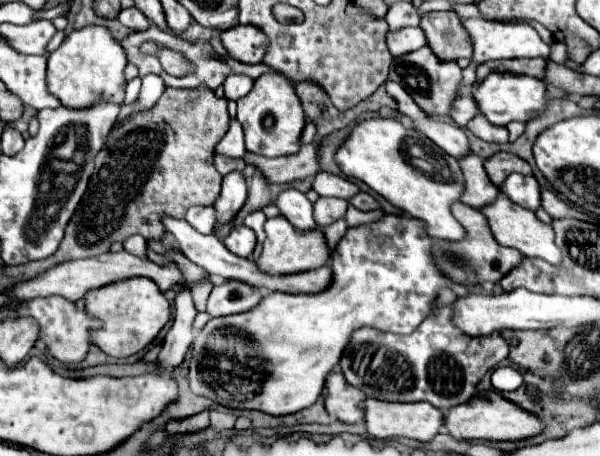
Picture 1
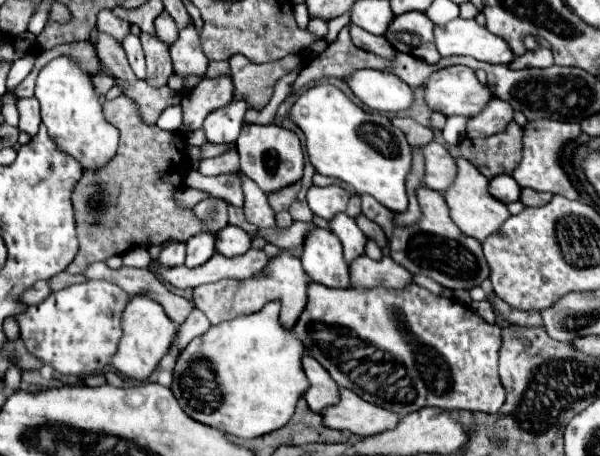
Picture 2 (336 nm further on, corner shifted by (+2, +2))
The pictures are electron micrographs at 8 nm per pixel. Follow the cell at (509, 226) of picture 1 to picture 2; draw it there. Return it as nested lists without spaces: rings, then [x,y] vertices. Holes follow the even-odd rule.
[[[463,157],[457,159],[457,165],[459,165],[459,173],[457,173],[457,179],[455,183],[443,193],[447,205],[449,205],[449,211],[451,211],[451,217],[453,221],[457,223],[457,227],[469,235],[469,237],[475,237],[479,243],[483,243],[489,235],[493,235],[497,229],[501,229],[501,225],[509,219],[509,209],[505,203],[497,201],[491,193],[489,193],[489,179],[483,177],[469,161],[465,161]]]

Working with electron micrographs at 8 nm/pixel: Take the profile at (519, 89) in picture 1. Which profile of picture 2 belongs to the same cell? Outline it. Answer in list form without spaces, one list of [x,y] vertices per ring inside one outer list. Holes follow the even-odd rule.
[[[461,65],[433,73],[425,87],[427,105],[443,115],[475,117],[493,99],[491,89],[479,83],[475,71]]]

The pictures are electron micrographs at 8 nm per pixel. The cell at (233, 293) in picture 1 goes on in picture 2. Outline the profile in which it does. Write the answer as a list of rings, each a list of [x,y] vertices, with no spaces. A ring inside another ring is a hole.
[[[195,307],[191,311],[191,315],[179,325],[179,349],[185,349],[185,345],[189,345],[189,341],[193,337],[203,335],[209,327],[211,327],[211,323],[205,317],[205,313],[201,313],[201,309]]]

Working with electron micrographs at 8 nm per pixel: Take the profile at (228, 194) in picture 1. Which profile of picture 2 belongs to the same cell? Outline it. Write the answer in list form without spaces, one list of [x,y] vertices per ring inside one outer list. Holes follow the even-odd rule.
[[[203,229],[201,233],[189,237],[185,265],[187,267],[197,267],[197,265],[209,261],[213,253],[215,253],[215,235],[211,231]]]

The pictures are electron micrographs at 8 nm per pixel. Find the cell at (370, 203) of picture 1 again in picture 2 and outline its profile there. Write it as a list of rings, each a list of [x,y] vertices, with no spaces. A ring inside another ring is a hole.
[[[361,213],[361,215],[357,215],[357,217],[355,217],[355,221],[357,221],[359,229],[361,229],[367,237],[371,237],[371,239],[375,239],[375,241],[377,241],[377,245],[379,245],[379,247],[383,247],[383,245],[387,243],[383,229],[381,229],[375,221],[369,221],[363,213]]]

